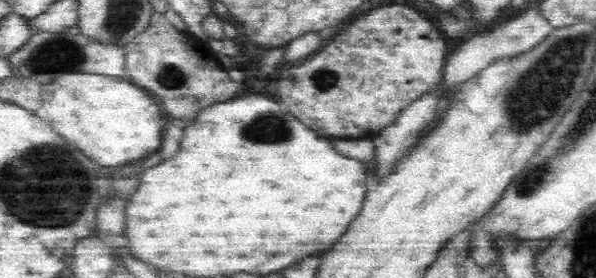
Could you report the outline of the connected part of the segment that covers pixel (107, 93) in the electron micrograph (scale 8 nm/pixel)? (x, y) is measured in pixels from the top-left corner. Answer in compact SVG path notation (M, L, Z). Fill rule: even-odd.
M70 72L58 74L43 85L41 106L37 112L43 120L51 122L51 126L69 142L73 142L85 156L101 162L103 166L117 166L131 160L137 160L159 146L161 140L161 114L157 104L138 86L129 84L123 78L105 74L89 74L87 72Z

